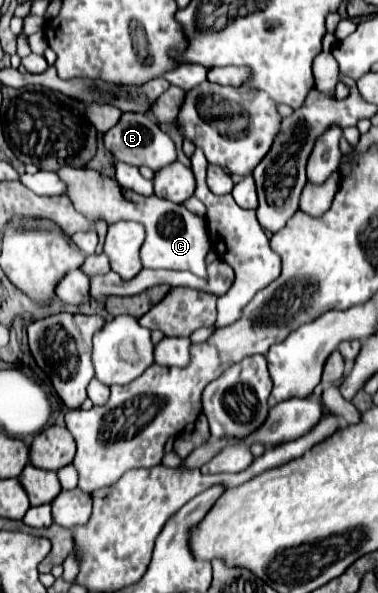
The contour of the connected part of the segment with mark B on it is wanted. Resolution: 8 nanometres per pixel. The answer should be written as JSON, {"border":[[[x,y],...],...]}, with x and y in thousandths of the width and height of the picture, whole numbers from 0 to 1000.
{"border":[[[323,191],[317,204],[270,228],[270,238],[275,238],[275,248],[296,258],[296,265],[307,272],[323,272],[323,275],[339,275],[354,282],[386,278],[402,288],[413,288],[413,285],[466,272],[466,251],[460,251],[455,234],[397,197],[386,197],[376,191]]]}

